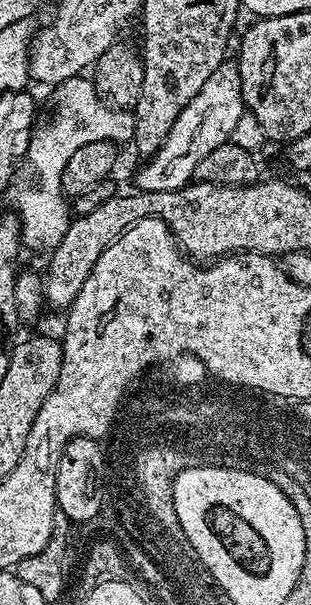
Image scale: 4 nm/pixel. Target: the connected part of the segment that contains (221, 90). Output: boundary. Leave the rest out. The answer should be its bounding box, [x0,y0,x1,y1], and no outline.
[136,60,245,191]

